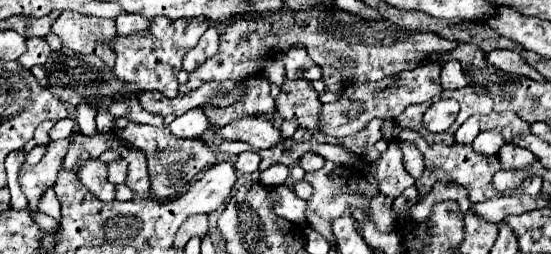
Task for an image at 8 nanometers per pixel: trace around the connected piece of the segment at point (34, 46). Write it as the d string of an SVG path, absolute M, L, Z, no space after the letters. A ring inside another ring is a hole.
M28 38L26 52L18 58L18 62L20 62L20 66L30 70L36 64L44 64L48 56L50 56L50 46L42 38Z

